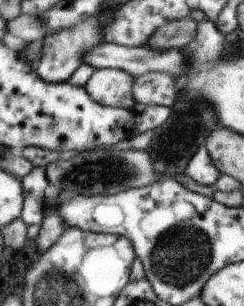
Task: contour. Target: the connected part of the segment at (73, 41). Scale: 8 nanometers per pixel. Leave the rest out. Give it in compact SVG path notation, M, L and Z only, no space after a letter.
M90 17L90 19L82 19L82 21L76 21L72 27L68 29L62 29L58 33L51 33L51 35L45 35L40 41L40 59L38 59L37 65L34 67L38 77L42 81L48 81L50 83L54 81L67 81L67 79L74 73L74 70L82 63L82 53L92 49L94 45L104 44L102 41L102 27L104 27L106 19L104 17Z

